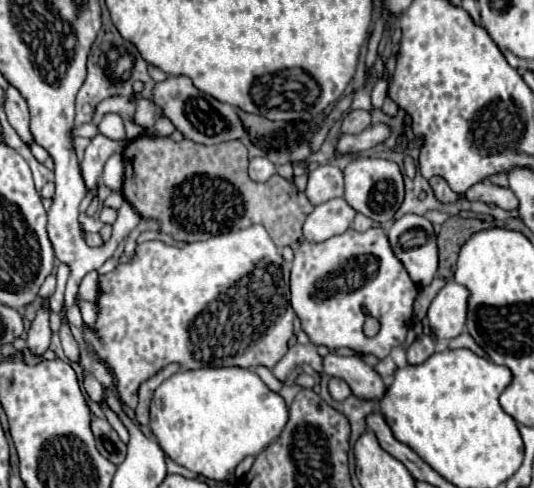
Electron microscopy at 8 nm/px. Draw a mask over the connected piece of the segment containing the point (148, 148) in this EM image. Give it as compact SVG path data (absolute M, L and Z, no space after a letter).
M141 135L127 143L123 161L125 199L141 217L157 217L161 221L161 231L177 241L203 241L259 223L281 249L299 241L301 227L313 211L305 193L291 195L291 185L281 175L273 175L265 183L251 181L243 169L241 141L207 147L191 143L189 139L177 143L169 137Z

